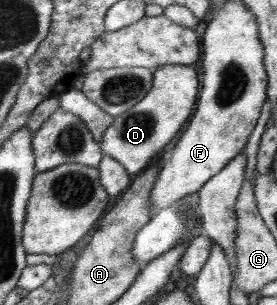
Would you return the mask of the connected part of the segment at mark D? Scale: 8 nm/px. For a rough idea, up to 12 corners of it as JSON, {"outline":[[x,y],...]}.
{"outline":[[194,65],[152,69],[152,89],[100,143],[137,175],[189,119]]}

